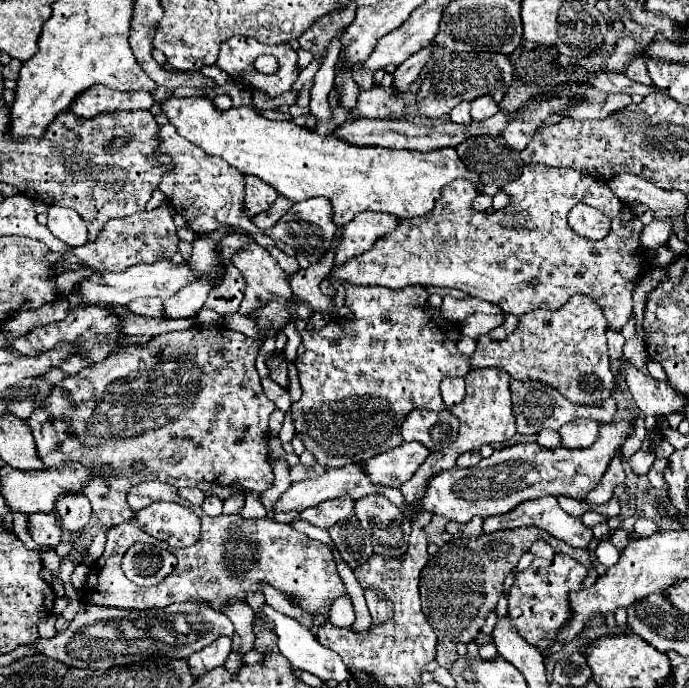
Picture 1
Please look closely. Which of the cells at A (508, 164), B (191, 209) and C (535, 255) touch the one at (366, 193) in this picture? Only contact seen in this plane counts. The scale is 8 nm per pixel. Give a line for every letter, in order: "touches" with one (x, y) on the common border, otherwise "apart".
A: touches (469, 168)
B: touches (204, 151)
C: touches (441, 197)

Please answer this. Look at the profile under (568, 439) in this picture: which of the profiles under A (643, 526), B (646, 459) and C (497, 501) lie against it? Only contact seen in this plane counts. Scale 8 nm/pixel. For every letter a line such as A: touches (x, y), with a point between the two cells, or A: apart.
A: apart
B: apart
C: touches (583, 447)

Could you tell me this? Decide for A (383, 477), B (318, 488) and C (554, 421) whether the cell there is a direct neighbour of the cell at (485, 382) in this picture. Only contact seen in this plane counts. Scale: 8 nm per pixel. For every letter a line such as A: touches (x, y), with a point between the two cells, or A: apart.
A: touches (415, 471)
B: touches (404, 500)
C: touches (511, 405)

